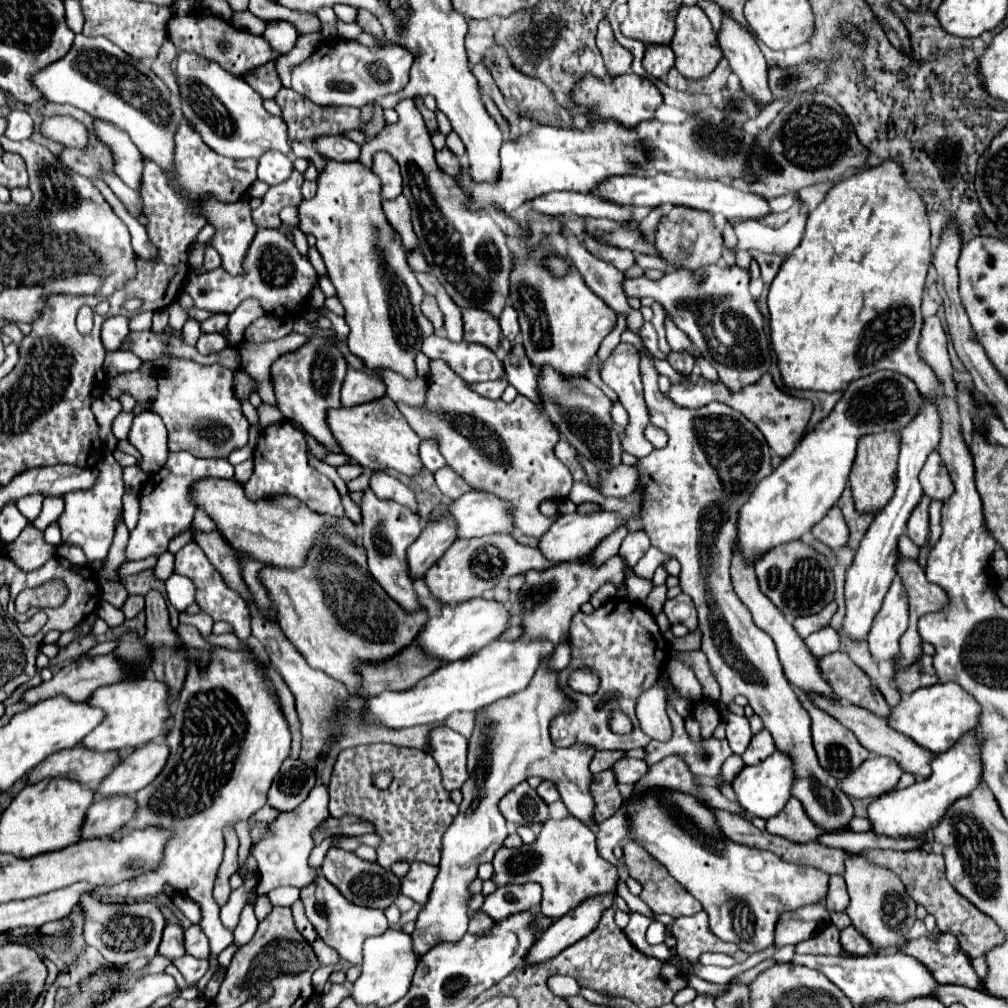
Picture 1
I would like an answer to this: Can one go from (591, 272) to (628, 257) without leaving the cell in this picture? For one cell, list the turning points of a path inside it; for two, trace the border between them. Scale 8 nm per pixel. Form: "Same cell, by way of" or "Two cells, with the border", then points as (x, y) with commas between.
Two cells, with the border (578, 234), (581, 245), (584, 245), (585, 249), (590, 254), (593, 254), (593, 257), (607, 262), (624, 273)

